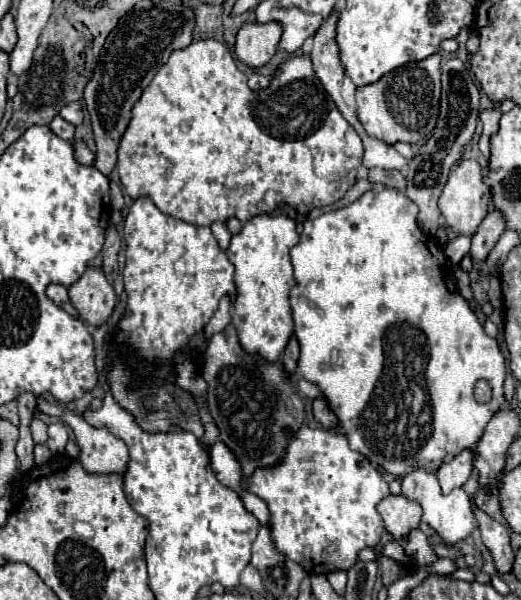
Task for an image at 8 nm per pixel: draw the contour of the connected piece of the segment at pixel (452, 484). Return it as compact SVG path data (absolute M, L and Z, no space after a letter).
M462 450L452 462L448 464L442 464L436 472L438 480L440 480L440 486L442 486L442 492L448 494L450 490L458 488L458 486L464 486L472 474L472 462L474 462L474 456L472 456L472 450Z

